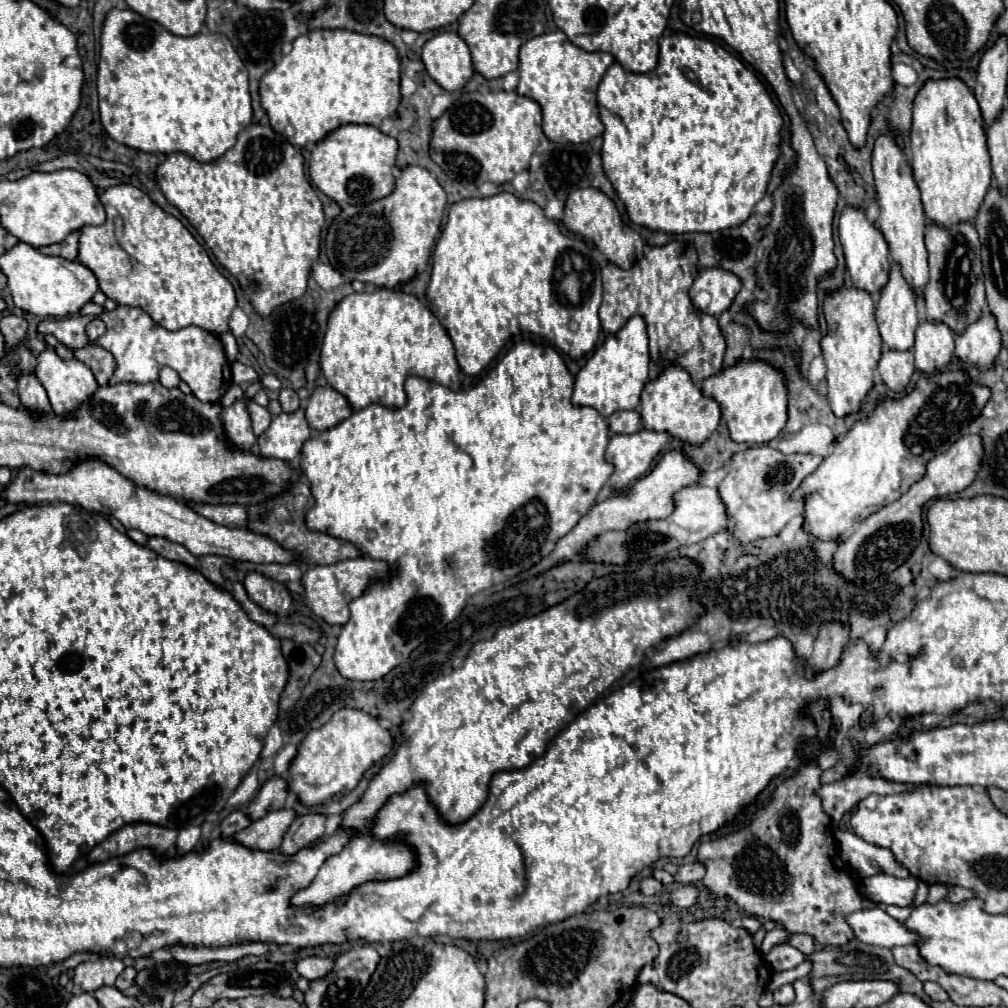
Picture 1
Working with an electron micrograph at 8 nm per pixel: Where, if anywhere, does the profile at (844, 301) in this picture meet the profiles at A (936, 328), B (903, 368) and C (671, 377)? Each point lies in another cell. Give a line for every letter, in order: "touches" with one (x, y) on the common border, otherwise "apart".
A: apart
B: touches (879, 359)
C: apart

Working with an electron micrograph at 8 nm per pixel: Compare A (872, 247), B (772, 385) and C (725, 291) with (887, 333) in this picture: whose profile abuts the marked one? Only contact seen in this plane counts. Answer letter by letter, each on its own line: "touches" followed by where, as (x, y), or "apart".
A: touches (886, 280)
B: apart
C: apart

